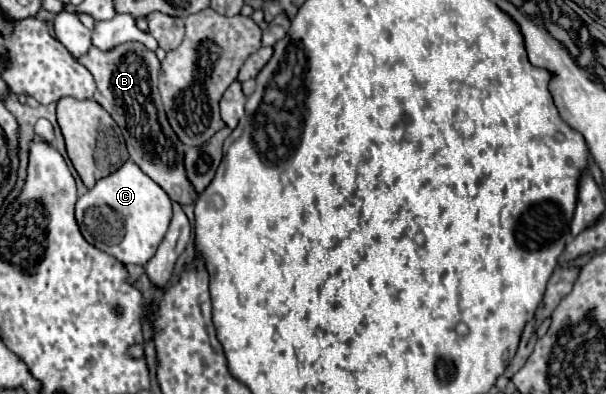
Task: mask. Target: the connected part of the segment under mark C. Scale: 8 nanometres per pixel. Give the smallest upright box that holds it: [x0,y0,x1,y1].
[75,159,171,265]

